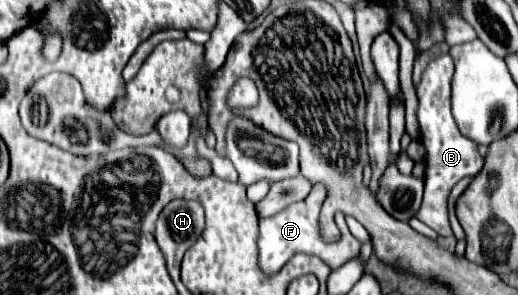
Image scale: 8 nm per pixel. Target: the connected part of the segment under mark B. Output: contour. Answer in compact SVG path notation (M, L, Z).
M449 53L437 57L429 63L427 71L423 73L421 83L417 85L417 97L419 97L419 129L421 129L421 143L425 145L425 195L421 209L417 211L417 219L421 219L425 225L435 229L439 235L451 235L449 219L447 219L447 197L451 187L461 181L467 175L475 175L483 167L483 157L477 153L477 145L463 137L455 125L455 119L451 115L451 77L455 70L454 62Z

